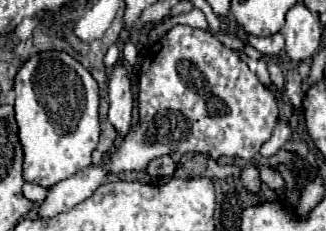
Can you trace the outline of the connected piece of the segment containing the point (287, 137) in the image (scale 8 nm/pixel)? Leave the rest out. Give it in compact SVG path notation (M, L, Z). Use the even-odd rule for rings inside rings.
M279 119L277 125L275 125L275 129L273 129L271 139L265 143L265 147L261 147L261 155L263 155L263 157L275 155L275 153L277 153L287 141L291 141L291 139L293 139L293 129L291 129L289 121Z

